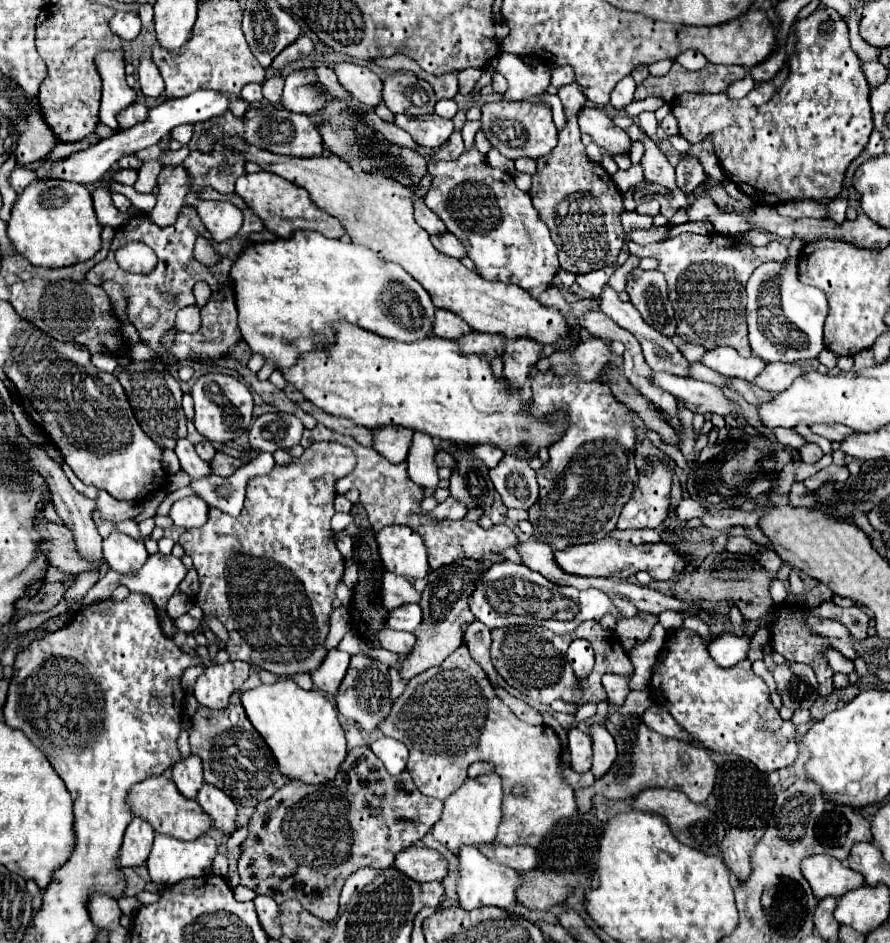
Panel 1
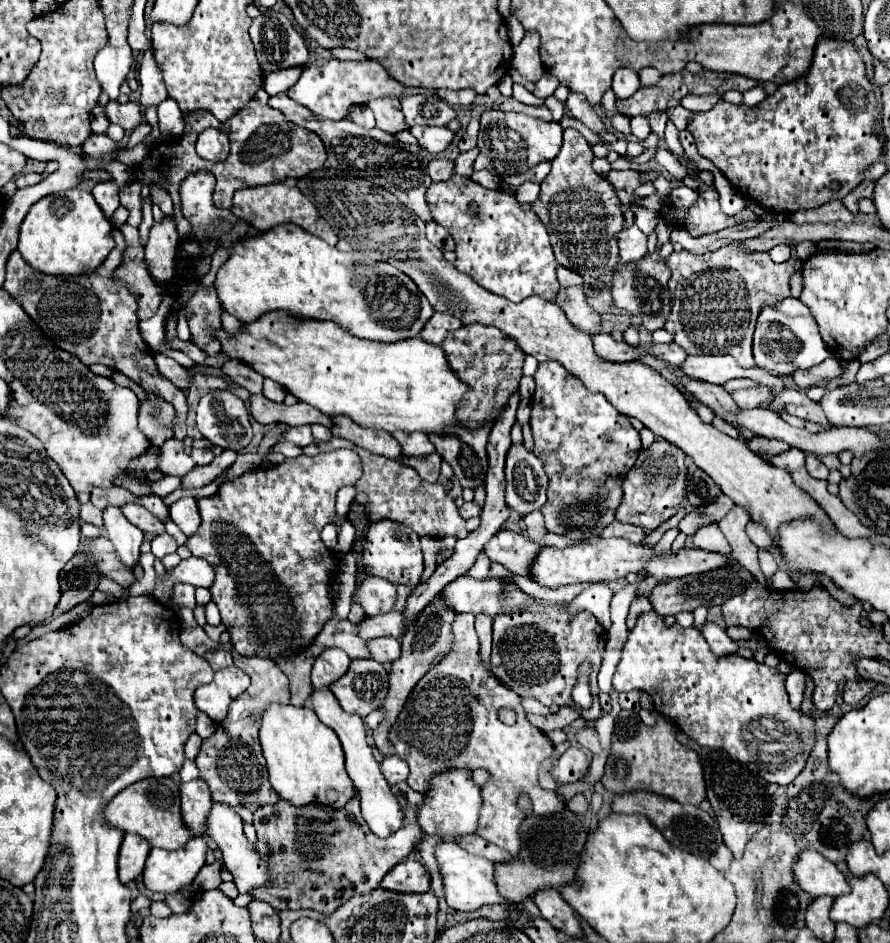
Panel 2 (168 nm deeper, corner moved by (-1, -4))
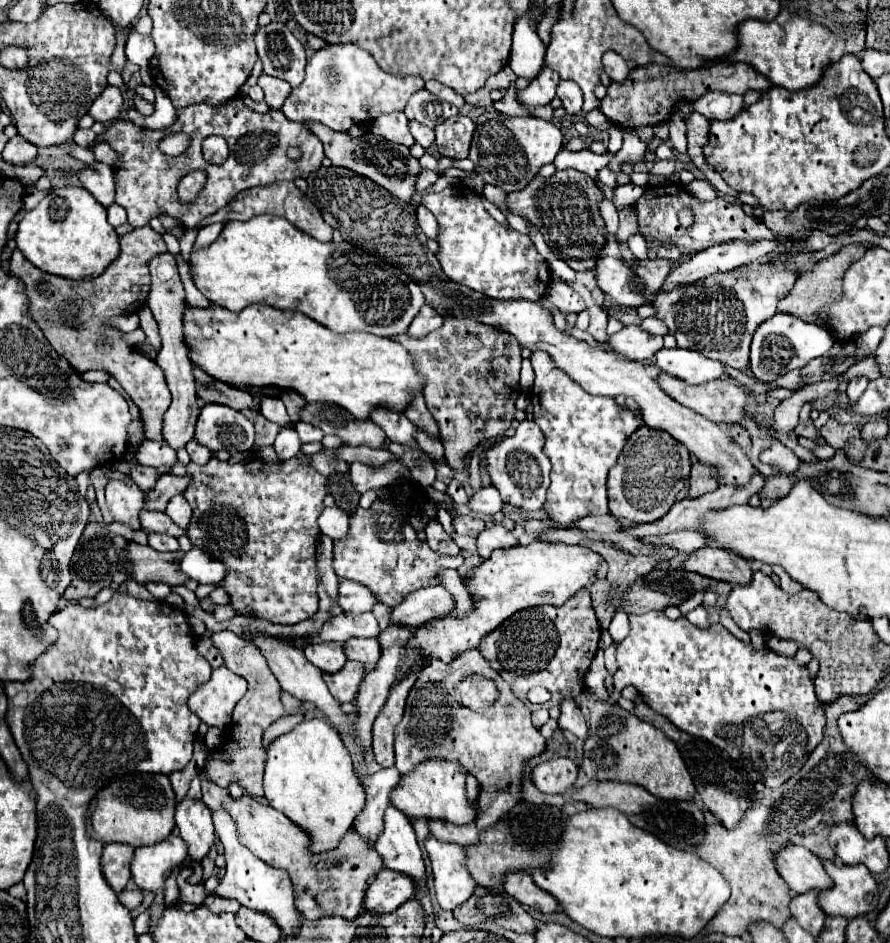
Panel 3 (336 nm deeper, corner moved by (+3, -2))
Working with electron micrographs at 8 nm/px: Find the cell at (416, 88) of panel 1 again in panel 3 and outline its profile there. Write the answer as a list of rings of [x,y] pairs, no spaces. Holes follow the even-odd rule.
[[[418,90],[416,94],[412,94],[406,110],[404,110],[408,120],[416,120],[424,126],[436,128],[440,122],[448,120],[450,116],[458,114],[458,108],[438,100],[434,94],[430,94],[428,90]]]

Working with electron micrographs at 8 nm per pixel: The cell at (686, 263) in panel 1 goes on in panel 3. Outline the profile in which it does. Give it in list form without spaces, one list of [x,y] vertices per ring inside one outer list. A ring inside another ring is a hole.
[[[766,264],[760,266],[760,270],[748,270],[744,266],[728,274],[714,274],[706,280],[696,282],[694,286],[680,286],[672,292],[660,292],[656,294],[654,308],[656,316],[666,322],[670,334],[676,338],[680,348],[696,350],[712,360],[724,362],[726,366],[738,370],[748,370],[748,350],[756,328],[760,326],[760,322],[766,322],[768,318],[772,318],[772,314],[776,314],[776,304],[792,290],[794,282],[796,282],[794,264]]]

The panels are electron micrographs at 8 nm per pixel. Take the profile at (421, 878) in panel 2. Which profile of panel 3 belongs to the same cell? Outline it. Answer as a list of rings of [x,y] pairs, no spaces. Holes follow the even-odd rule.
[[[382,868],[364,894],[364,910],[372,914],[390,914],[414,896],[414,882],[404,874]]]

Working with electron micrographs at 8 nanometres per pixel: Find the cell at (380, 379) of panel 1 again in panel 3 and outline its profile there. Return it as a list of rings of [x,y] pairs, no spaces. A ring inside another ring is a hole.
[[[186,304],[184,342],[188,346],[192,364],[200,366],[206,374],[228,386],[272,386],[294,390],[302,394],[306,402],[332,402],[346,408],[354,418],[360,420],[366,420],[370,416],[370,410],[380,404],[396,412],[404,412],[412,400],[414,390],[422,388],[424,384],[422,376],[414,370],[408,350],[402,344],[390,338],[372,336],[368,332],[336,334],[300,312],[282,312],[266,304],[252,304],[242,312],[230,312],[214,304],[208,308],[194,308]]]

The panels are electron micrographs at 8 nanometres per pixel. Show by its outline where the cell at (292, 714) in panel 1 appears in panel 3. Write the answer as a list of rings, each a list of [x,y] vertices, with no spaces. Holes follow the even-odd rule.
[[[312,718],[300,722],[292,732],[276,738],[266,750],[266,770],[264,770],[264,794],[272,808],[284,812],[292,822],[296,822],[310,838],[312,852],[320,854],[324,850],[334,850],[340,838],[350,830],[354,816],[364,808],[364,788],[356,778],[352,758],[336,730],[328,726],[322,718]]]

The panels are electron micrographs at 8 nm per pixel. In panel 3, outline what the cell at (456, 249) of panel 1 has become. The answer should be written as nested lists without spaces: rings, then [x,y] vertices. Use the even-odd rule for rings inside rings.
[[[418,206],[418,208],[416,208],[416,216],[418,216],[418,224],[420,224],[422,232],[424,232],[428,238],[436,238],[436,236],[438,236],[438,224],[436,224],[434,214],[428,212],[428,208]]]

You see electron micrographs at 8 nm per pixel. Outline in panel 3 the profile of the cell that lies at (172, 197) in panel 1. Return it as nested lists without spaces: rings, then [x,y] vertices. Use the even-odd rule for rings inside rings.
[[[160,254],[150,262],[150,274],[152,274],[152,288],[148,294],[148,308],[152,310],[158,326],[160,326],[160,338],[162,338],[162,350],[156,358],[156,364],[162,368],[166,376],[166,384],[172,392],[172,404],[168,412],[164,414],[162,424],[162,438],[174,448],[184,448],[190,440],[194,440],[194,424],[198,418],[198,404],[196,404],[196,384],[192,376],[192,362],[188,358],[188,348],[182,340],[182,314],[184,314],[184,288],[178,276],[178,266],[172,254]]]

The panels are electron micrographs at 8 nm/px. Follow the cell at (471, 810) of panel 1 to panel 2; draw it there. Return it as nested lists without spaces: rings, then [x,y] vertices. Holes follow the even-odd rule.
[[[450,770],[444,772],[444,776],[436,776],[430,790],[432,792],[426,794],[426,802],[418,812],[418,824],[426,834],[438,836],[442,840],[456,840],[458,836],[476,834],[482,808],[482,788],[474,784],[468,770]]]

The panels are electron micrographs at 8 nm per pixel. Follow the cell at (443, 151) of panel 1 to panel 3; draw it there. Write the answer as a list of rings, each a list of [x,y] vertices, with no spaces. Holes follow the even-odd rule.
[[[420,170],[418,178],[416,178],[416,190],[426,190],[436,180],[438,180],[438,174],[436,172],[432,172],[432,170]]]

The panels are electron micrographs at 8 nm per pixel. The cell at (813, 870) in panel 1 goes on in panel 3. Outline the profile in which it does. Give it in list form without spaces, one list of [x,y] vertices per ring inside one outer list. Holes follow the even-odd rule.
[[[784,846],[772,858],[778,874],[784,878],[784,882],[794,894],[802,894],[812,888],[824,890],[832,886],[832,880],[828,878],[818,856],[814,856],[804,846]]]

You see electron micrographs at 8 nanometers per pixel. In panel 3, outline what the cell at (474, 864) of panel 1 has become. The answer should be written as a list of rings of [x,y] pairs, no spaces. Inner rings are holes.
[[[428,836],[424,846],[432,862],[438,904],[444,910],[454,910],[456,906],[464,904],[478,886],[466,870],[464,848],[458,844],[442,842],[434,836]]]

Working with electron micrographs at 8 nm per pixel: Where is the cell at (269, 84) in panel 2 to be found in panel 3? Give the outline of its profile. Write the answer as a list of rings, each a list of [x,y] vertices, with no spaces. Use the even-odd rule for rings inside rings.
[[[260,74],[260,78],[258,78],[258,86],[264,90],[264,100],[266,100],[266,104],[270,106],[270,108],[274,108],[274,110],[280,110],[282,108],[282,104],[284,104],[284,100],[288,98],[288,94],[290,94],[290,84],[288,82],[282,82],[280,78],[272,78],[272,76],[268,76],[268,74]]]

